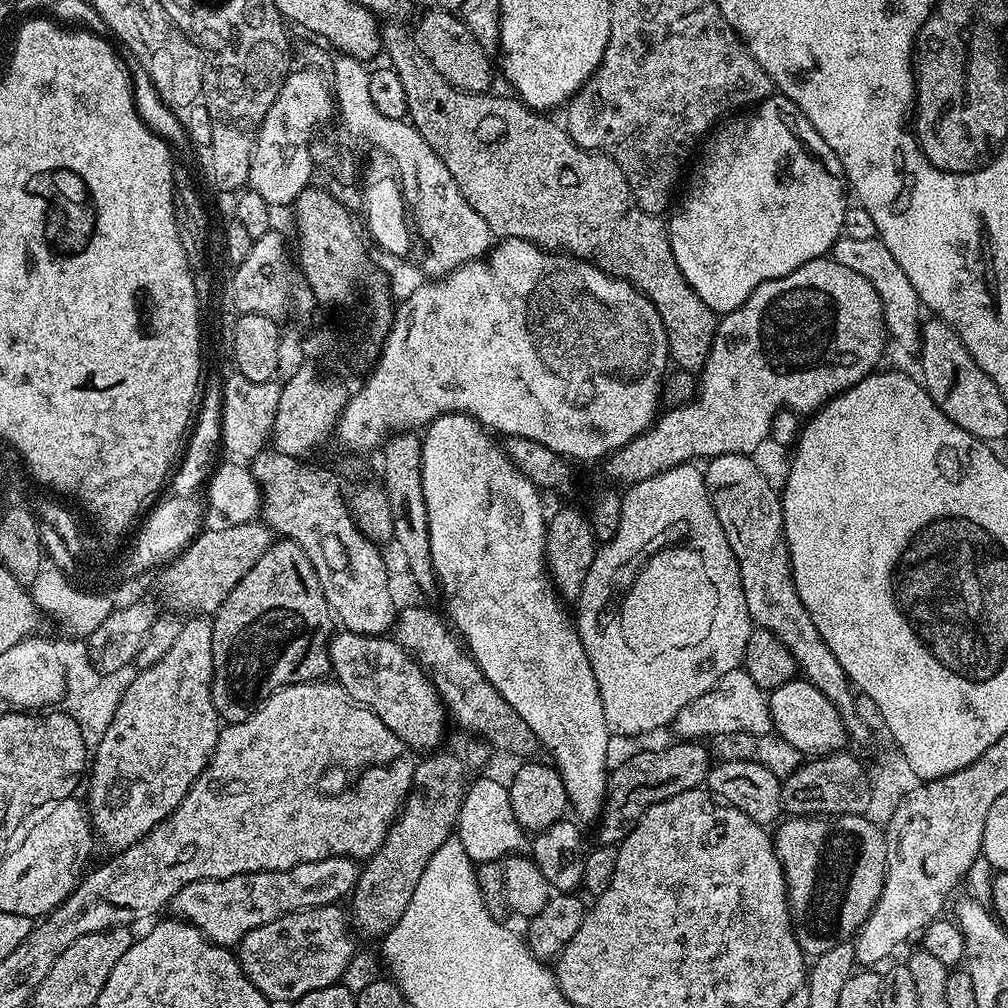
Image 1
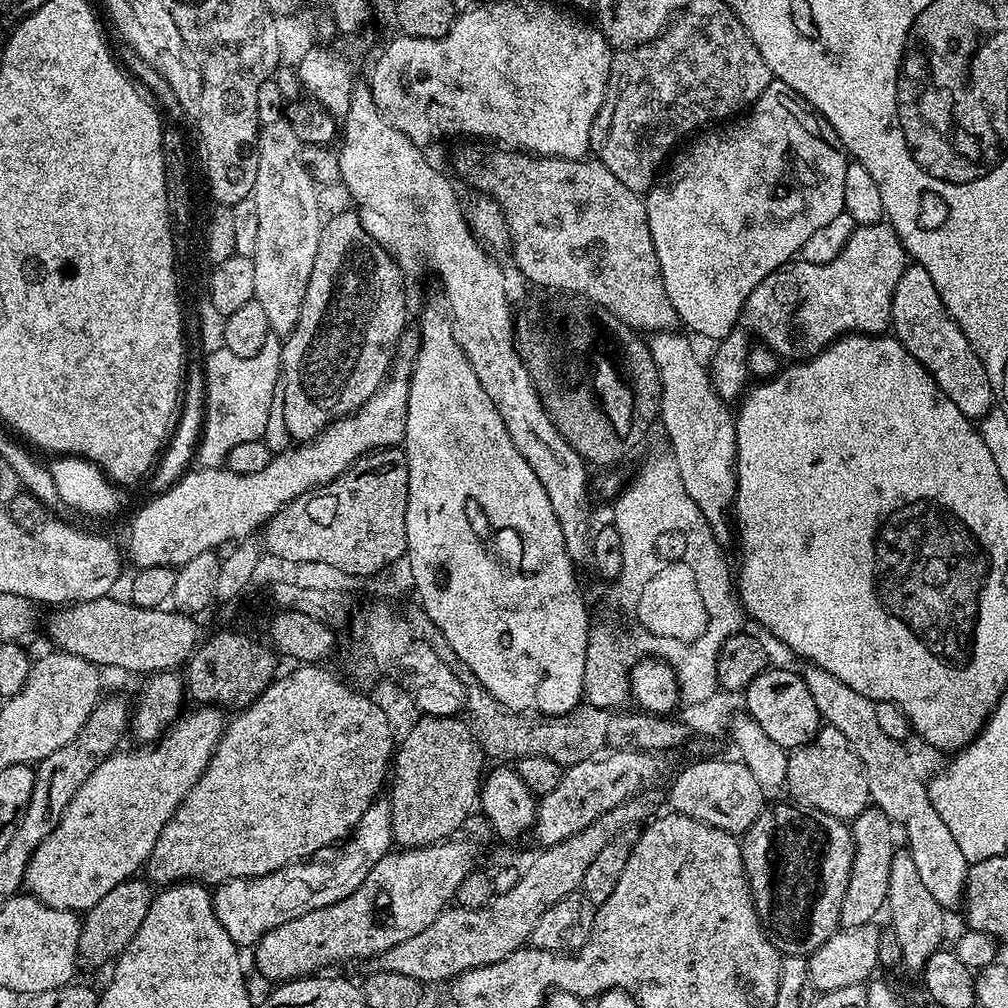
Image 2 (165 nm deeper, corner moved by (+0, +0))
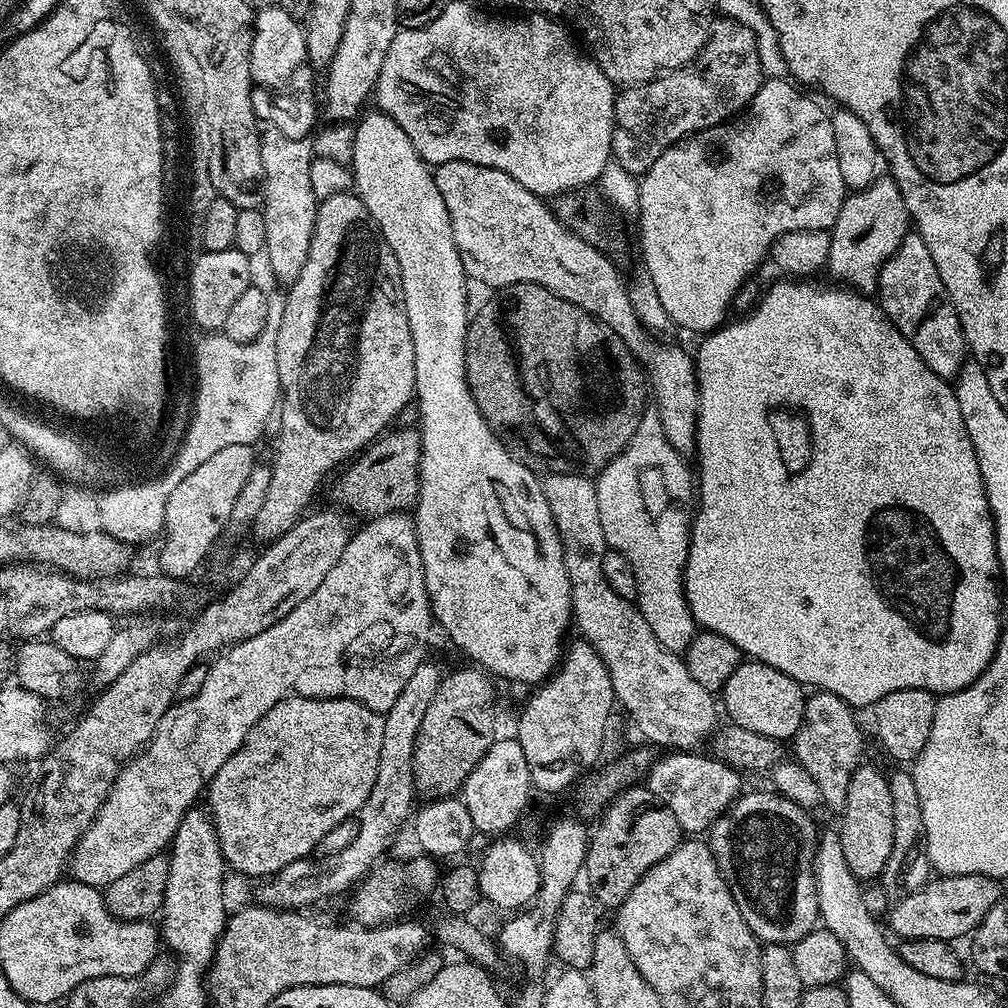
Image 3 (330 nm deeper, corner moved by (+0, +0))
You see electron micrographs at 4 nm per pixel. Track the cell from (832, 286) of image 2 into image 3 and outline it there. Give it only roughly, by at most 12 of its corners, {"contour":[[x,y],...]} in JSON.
{"contour":[[891,175],[845,195],[826,272],[875,293],[910,235]]}

